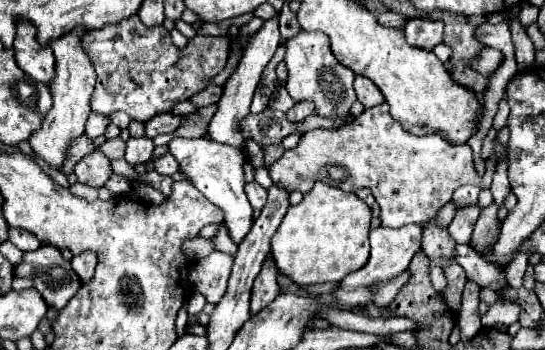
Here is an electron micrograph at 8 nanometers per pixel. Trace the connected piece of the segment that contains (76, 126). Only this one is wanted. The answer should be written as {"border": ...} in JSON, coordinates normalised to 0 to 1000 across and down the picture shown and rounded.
{"border":[[[139,83],[136,94],[125,94],[121,106],[110,106],[106,117],[92,117],[92,134],[103,163],[103,220],[92,237],[99,300],[92,323],[84,323],[84,346],[77,346],[77,363],[62,374],[51,397],[62,443],[84,460],[103,489],[114,489],[114,466],[125,449],[128,403],[136,403],[139,391],[154,380],[158,340],[165,329],[165,271],[172,260],[176,203],[165,180],[165,163],[147,134],[147,100],[154,89],[158,83]]]}

